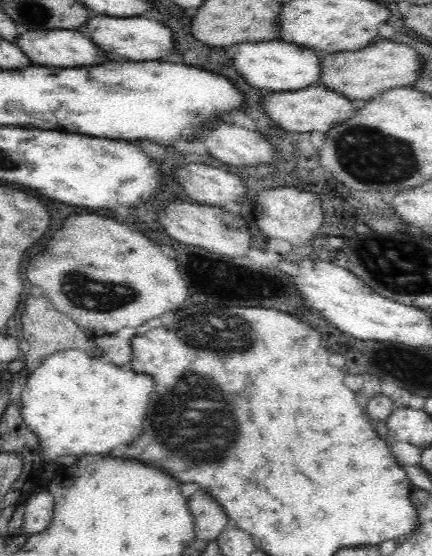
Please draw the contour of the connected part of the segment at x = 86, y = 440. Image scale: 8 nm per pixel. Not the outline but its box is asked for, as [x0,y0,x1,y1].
[19,349,154,462]

